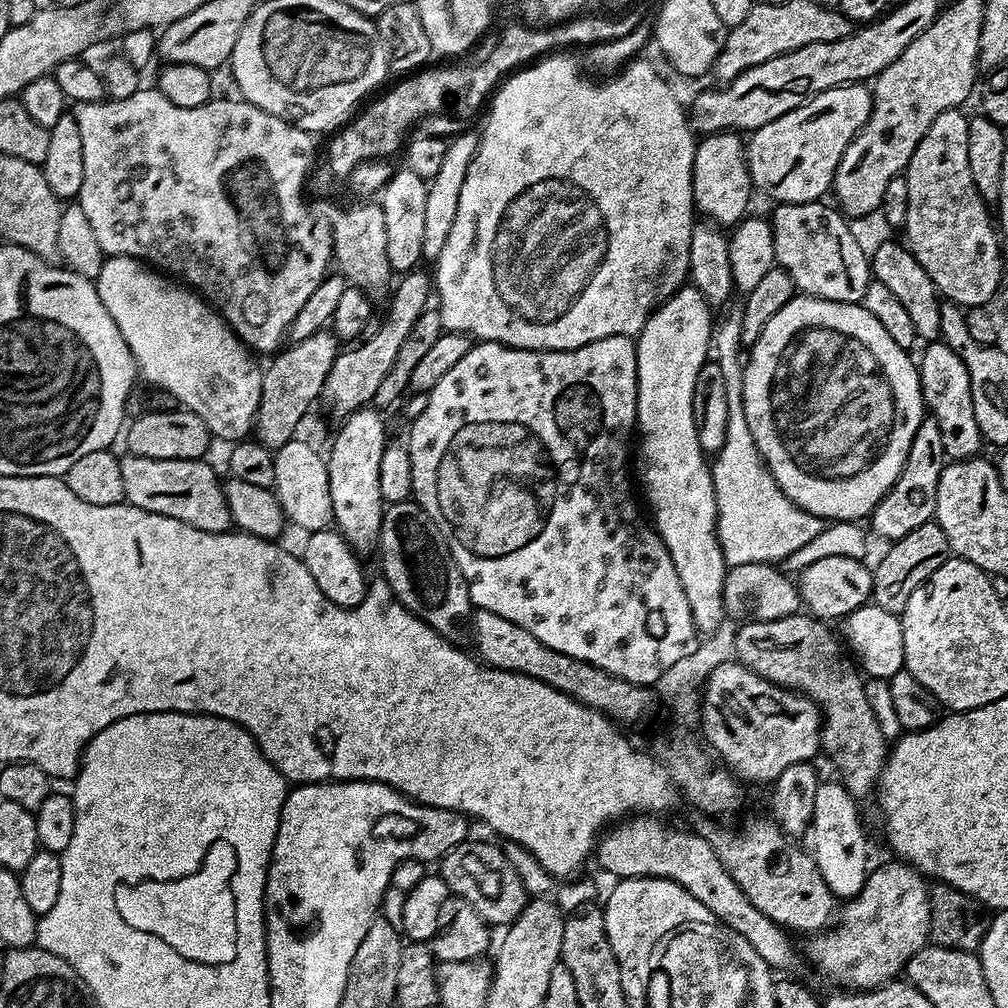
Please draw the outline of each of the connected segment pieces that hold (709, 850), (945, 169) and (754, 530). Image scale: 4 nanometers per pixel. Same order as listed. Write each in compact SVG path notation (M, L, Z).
M633 814L611 825L601 835L594 849L594 860L610 875L616 876L612 878L633 880L651 876L657 880L673 880L698 898L698 902L702 902L702 906L706 906L706 910L710 910L716 919L730 926L730 930L742 934L742 938L746 938L746 942L758 950L758 958L762 958L769 968L796 968L800 960L802 964L801 953L788 937L791 935L766 918L766 914L762 914L762 910L758 910L754 902L742 894L738 882L730 878L726 866L722 866L718 854L699 831L687 832L684 828L675 828L656 814Z
M951 108L934 122L930 130L922 134L922 142L914 150L906 171L906 187L910 189L910 202L906 206L906 222L903 231L908 232L906 247L912 251L914 258L930 274L937 292L944 300L952 300L965 309L979 308L987 305L988 299L1000 288L1000 279L1004 276L1004 260L1000 257L1002 241L998 235L994 216L989 205L985 204L978 186L974 186L974 177L970 175L970 150L968 149L968 121L960 108Z
M736 310L726 313L721 320L719 317L718 325L712 330L710 349L711 363L724 371L722 378L726 381L726 442L722 444L722 450L714 454L710 467L716 495L716 533L729 568L746 566L746 562L779 565L787 556L799 554L802 546L818 538L826 527L820 517L802 510L786 498L774 474L770 474L768 465L760 457L754 434L750 434L750 422L746 422L744 409L744 364L741 360L746 345L742 342L742 316L743 311Z

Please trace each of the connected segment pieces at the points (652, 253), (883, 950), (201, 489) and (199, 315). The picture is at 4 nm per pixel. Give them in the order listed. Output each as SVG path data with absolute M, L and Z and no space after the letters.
M549 54L509 75L495 89L487 109L488 121L484 124L484 132L479 133L480 145L470 162L470 170L466 170L466 182L462 182L462 194L458 194L458 214L454 218L454 227L450 229L450 238L446 238L446 246L442 246L442 254L434 262L434 292L440 303L438 309L441 314L443 327L450 332L464 332L471 336L473 341L487 342L489 344L505 344L511 348L525 348L526 350L538 350L539 352L565 352L586 346L595 340L610 338L611 336L637 337L644 329L648 317L654 309L668 300L679 288L685 287L689 279L688 267L690 266L690 238L692 237L692 226L694 223L694 205L692 203L692 171L694 170L694 150L698 143L694 135L694 129L686 115L686 108L678 104L673 93L666 86L666 82L658 76L651 59L633 58L619 69L613 80L587 80L580 73L580 68L571 60L568 54Z
M892 862L896 864L880 864L871 869L868 874L868 880L862 886L862 890L857 896L851 897L847 901L848 904L839 909L838 919L831 926L824 929L823 932L818 932L807 937L808 945L802 948L803 955L812 963L812 968L824 980L829 980L830 983L836 984L832 986L839 986L844 990L871 990L874 988L881 988L884 984L893 983L897 979L896 976L905 971L908 966L908 960L914 958L914 954L918 954L918 950L922 950L929 943L932 931L930 930L930 898L928 897L928 889L930 887L929 881L921 876L917 868L913 868L907 862Z
M131 454L121 455L120 465L122 466L124 499L127 503L138 506L147 512L178 518L178 522L186 522L198 530L206 530L207 532L229 531L233 527L233 523L230 510L226 506L224 485L221 477L216 477L215 470L208 463L207 459L159 460L158 458L142 458Z
M132 256L107 257L102 266L102 270L94 283L96 292L102 298L102 306L106 306L106 310L110 310L110 318L114 318L118 330L122 330L122 338L126 338L126 346L130 346L130 354L136 359L136 367L139 375L143 377L147 383L157 384L162 390L174 394L174 398L183 405L187 411L198 414L198 418L202 418L202 422L206 422L208 431L212 433L217 441L228 440L227 442L239 442L245 439L245 437L253 431L256 422L256 411L260 405L260 395L262 394L261 365L256 365L257 357L249 351L244 341L233 332L231 326L228 325L227 320L216 311L215 307L213 307L209 301L193 291L191 287L185 286L183 283L177 282L175 279L161 274L155 267L135 260Z

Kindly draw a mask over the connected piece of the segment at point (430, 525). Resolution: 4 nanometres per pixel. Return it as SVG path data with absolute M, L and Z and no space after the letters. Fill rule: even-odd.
M409 498L389 503L380 523L380 564L384 567L383 579L396 596L395 603L401 609L410 610L422 622L426 622L439 636L455 637L460 627L474 611L470 590L462 570L454 562L448 543L442 538L438 526L422 510L415 499Z

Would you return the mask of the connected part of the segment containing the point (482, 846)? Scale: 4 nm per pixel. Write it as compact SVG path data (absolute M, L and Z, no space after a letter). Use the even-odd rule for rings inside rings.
M469 838L463 844L454 846L439 861L438 875L444 879L449 893L457 900L470 902L474 910L489 926L507 926L515 922L518 914L528 905L530 899L518 870L508 861L508 853L496 844Z

